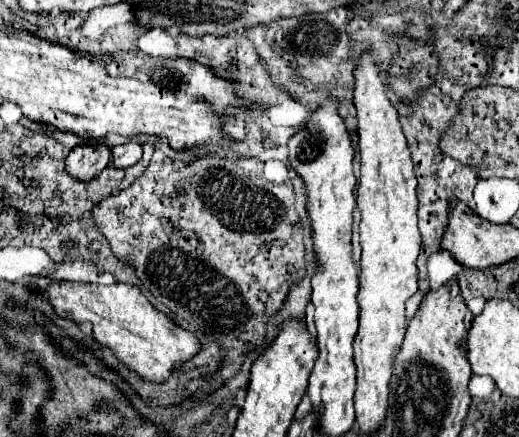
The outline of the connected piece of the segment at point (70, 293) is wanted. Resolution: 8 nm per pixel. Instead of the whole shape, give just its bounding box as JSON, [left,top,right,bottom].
[30,282,202,384]

